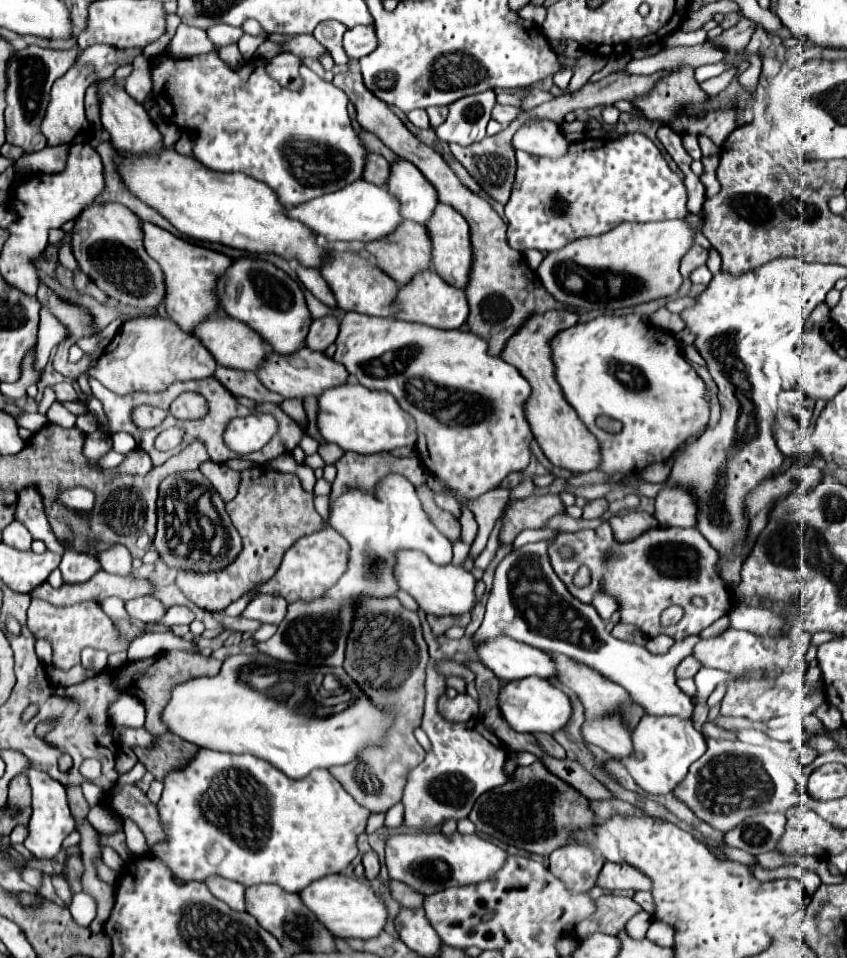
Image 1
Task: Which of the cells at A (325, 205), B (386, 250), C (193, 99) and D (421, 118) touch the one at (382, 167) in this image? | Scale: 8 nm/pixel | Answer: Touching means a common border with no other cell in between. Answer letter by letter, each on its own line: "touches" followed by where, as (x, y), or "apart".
A: touches (372, 183)
B: apart
C: touches (363, 165)
D: apart

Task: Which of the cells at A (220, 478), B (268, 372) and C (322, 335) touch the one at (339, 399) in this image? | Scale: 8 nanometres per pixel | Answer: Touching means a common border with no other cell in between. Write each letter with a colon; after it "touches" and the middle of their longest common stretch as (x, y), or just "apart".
A: apart
B: touches (333, 387)
C: apart

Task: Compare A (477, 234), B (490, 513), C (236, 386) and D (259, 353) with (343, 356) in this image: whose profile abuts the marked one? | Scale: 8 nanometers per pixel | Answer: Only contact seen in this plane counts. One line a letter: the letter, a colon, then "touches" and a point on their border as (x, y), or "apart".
A: touches (486, 341)
B: touches (485, 493)
C: apart
D: apart

